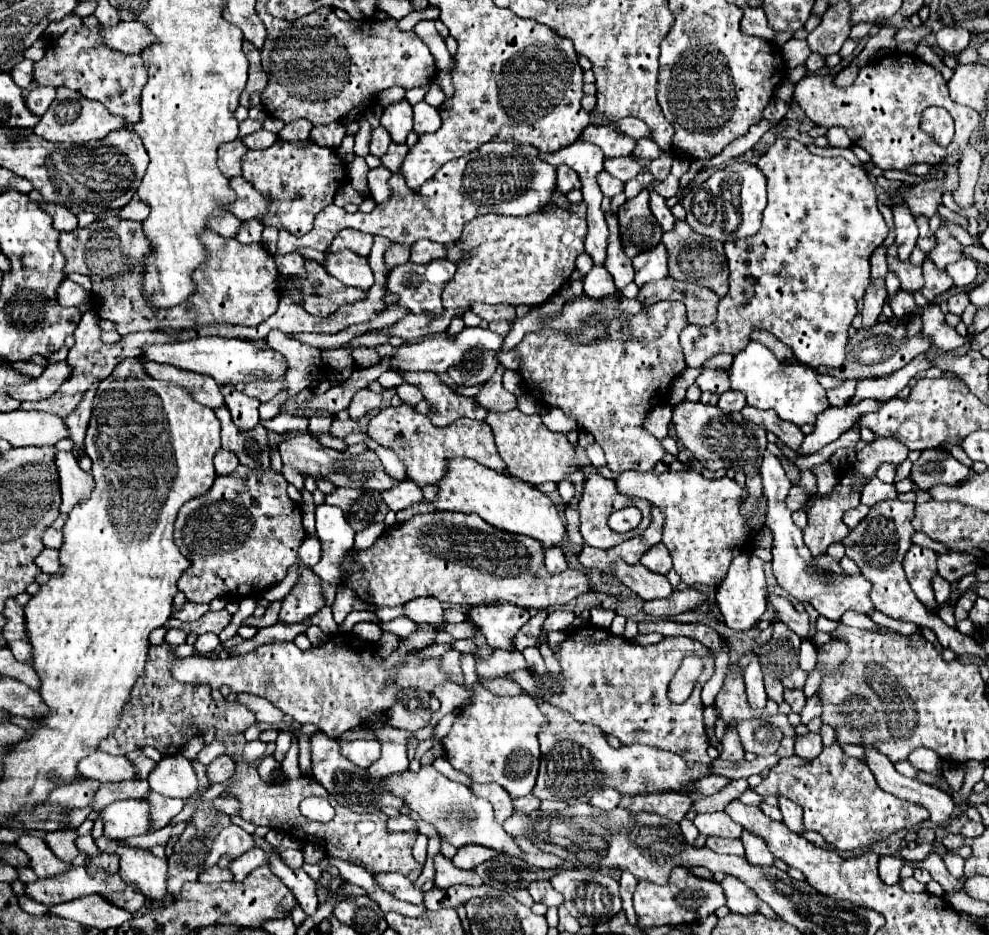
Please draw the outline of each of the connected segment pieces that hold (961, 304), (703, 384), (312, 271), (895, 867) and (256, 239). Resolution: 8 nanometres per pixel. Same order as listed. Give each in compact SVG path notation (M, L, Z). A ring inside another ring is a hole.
M957 293L957 295L949 297L949 301L947 301L949 313L955 313L955 315L963 315L963 311L965 311L967 305L969 305L969 297L965 297L965 293Z
M703 369L703 373L697 377L697 387L701 391L709 391L709 393L725 393L729 389L729 371L721 371L721 369Z
M305 259L303 265L305 277L291 277L291 281L303 295L305 311L313 315L331 315L337 311L337 307L365 297L365 291L343 285L333 275L329 275L321 263Z
M881 857L879 859L879 877L885 885L899 883L899 869L903 867L903 861L897 857Z
M253 219L249 223L241 223L241 229L237 233L237 241L243 245L249 245L249 243L261 245L261 231L263 231L263 223L257 219Z

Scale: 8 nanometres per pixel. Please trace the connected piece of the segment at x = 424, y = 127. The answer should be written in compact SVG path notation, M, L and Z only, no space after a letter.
M419 101L417 105L413 105L413 113L415 113L415 127L413 131L417 135L425 135L425 133L435 133L441 125L439 113L435 107L431 107L425 101Z

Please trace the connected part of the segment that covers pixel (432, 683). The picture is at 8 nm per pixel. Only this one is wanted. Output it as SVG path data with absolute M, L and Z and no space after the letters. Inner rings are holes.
M421 625L411 637L401 639L401 647L387 659L377 659L371 643L355 637L353 633L337 633L333 641L309 651L299 651L295 643L269 643L257 651L243 657L205 659L205 657L185 657L175 659L171 675L181 683L201 685L207 683L211 689L229 685L235 693L251 693L271 701L277 709L291 715L301 725L313 723L329 737L337 739L341 733L363 725L373 711L387 711L395 703L397 689L423 689L427 693L437 687L437 683L447 681L445 673L439 671L437 659L419 661L417 655L403 659L407 651L419 651L431 645L437 631L433 625ZM403 661L403 667L395 675L391 685L385 685L389 671Z

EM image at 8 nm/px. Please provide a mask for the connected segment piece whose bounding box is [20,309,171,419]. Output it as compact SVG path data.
M91 309L91 311L87 311L87 313L81 317L81 323L77 325L75 345L71 347L69 357L67 357L67 363L69 363L69 367L71 367L73 371L71 371L71 375L65 379L63 387L61 387L55 395L51 395L51 397L45 401L24 401L21 403L20 409L25 411L44 411L46 413L53 413L53 415L57 415L57 417L61 417L61 419L65 419L65 417L67 417L69 413L73 413L75 407L81 403L85 391L89 391L89 387L95 385L95 383L99 383L101 379L109 377L111 371L113 371L113 367L115 367L117 363L121 363L121 361L127 359L127 357L141 357L141 347L143 347L145 343L165 343L165 341L171 341L171 337L167 337L167 335L161 333L161 331L157 331L157 333L153 333L153 331L143 331L143 333L129 333L129 335L125 335L119 343L107 345L107 343L101 341L99 315L97 315L97 311Z

